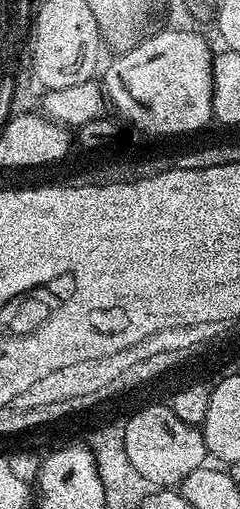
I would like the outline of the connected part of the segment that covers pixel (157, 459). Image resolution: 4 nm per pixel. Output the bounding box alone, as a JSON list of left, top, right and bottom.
[123,404,208,487]

